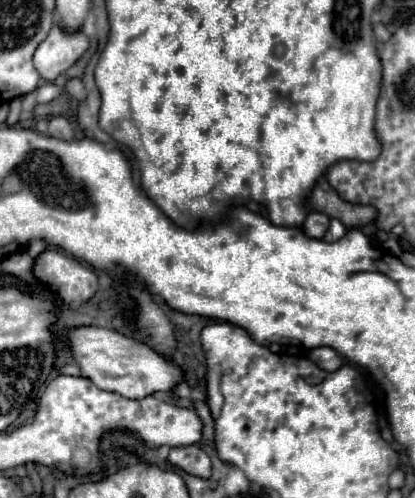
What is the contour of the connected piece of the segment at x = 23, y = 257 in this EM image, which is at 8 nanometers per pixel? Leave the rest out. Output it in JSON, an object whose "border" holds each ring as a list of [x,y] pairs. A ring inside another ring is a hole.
{"border":[[[14,253],[4,261],[6,273],[12,273],[26,283],[38,283],[34,273],[32,273],[32,267],[34,267],[34,259],[28,253]]]}

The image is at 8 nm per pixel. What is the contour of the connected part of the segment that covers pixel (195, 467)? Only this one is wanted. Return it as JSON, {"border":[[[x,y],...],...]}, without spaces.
{"border":[[[198,445],[188,447],[174,447],[168,455],[168,461],[190,475],[210,479],[210,457]]]}

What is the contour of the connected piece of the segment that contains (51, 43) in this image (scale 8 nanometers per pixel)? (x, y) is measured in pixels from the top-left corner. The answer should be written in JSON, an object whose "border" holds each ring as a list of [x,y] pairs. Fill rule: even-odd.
{"border":[[[54,25],[48,39],[34,53],[34,67],[46,81],[54,81],[58,75],[68,71],[86,51],[90,39],[82,29],[66,31]]]}

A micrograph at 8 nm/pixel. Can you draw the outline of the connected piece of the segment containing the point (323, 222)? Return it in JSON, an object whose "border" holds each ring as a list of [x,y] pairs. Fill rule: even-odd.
{"border":[[[310,211],[302,229],[308,237],[314,237],[314,239],[322,239],[326,229],[330,225],[330,219],[324,215],[324,213],[316,213],[316,211]]]}

